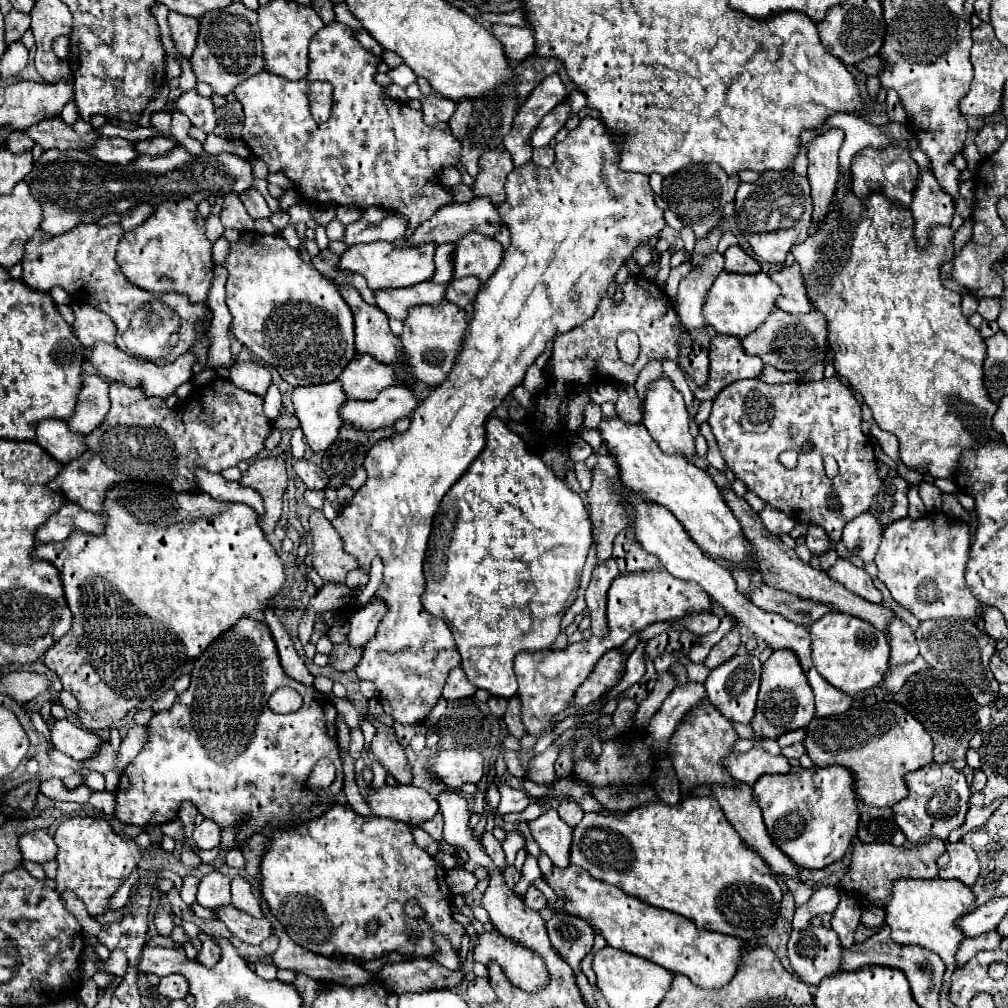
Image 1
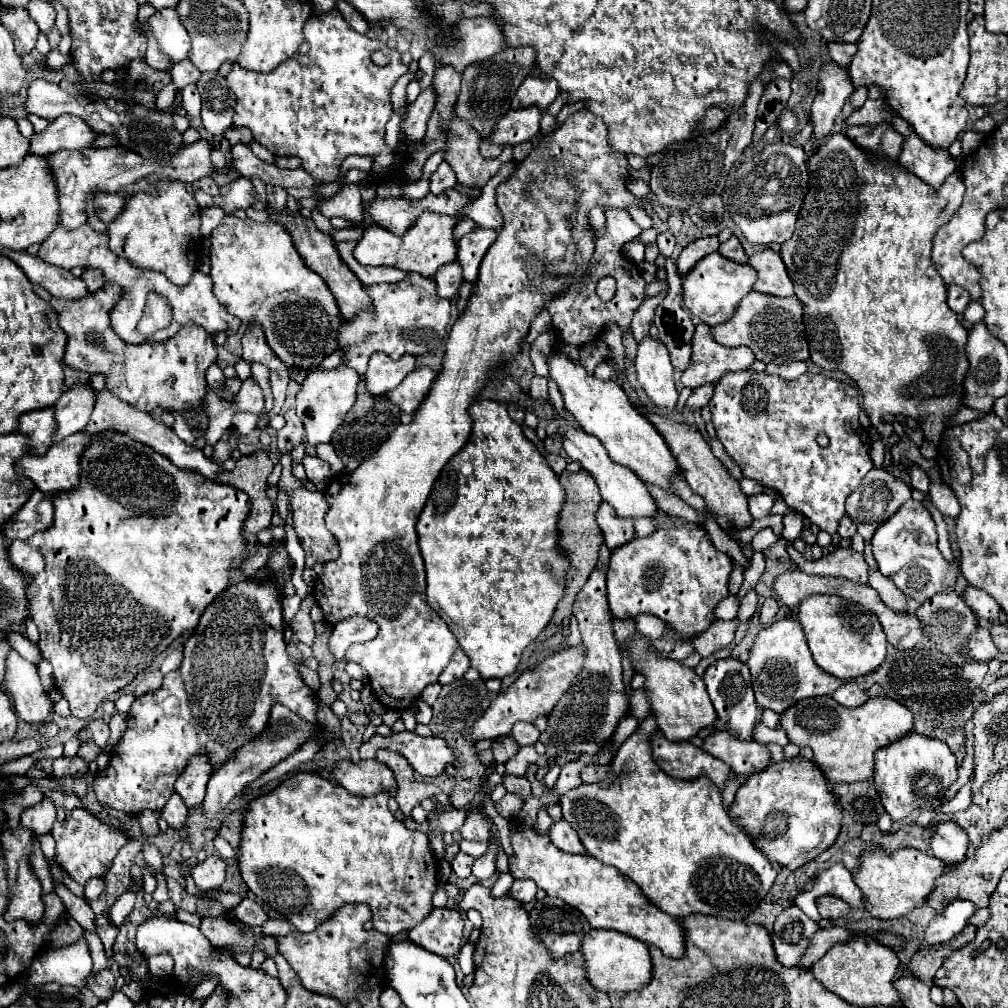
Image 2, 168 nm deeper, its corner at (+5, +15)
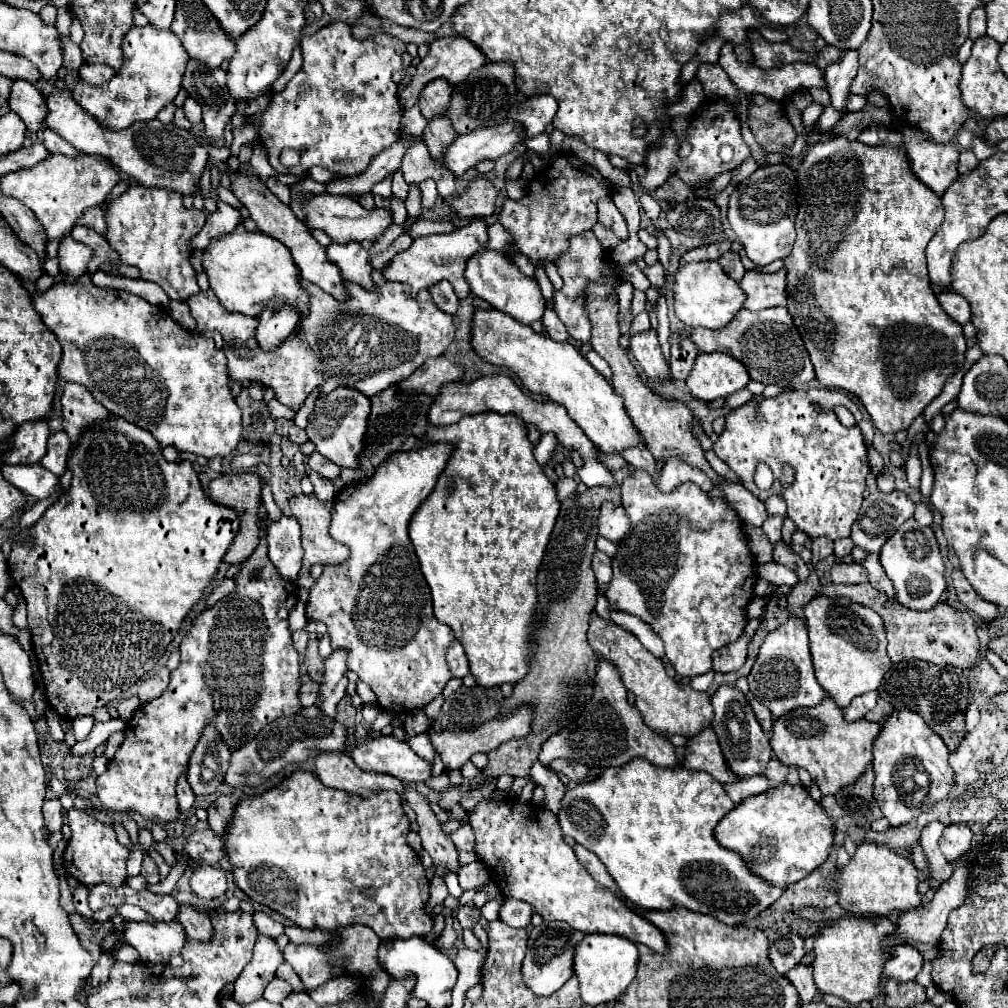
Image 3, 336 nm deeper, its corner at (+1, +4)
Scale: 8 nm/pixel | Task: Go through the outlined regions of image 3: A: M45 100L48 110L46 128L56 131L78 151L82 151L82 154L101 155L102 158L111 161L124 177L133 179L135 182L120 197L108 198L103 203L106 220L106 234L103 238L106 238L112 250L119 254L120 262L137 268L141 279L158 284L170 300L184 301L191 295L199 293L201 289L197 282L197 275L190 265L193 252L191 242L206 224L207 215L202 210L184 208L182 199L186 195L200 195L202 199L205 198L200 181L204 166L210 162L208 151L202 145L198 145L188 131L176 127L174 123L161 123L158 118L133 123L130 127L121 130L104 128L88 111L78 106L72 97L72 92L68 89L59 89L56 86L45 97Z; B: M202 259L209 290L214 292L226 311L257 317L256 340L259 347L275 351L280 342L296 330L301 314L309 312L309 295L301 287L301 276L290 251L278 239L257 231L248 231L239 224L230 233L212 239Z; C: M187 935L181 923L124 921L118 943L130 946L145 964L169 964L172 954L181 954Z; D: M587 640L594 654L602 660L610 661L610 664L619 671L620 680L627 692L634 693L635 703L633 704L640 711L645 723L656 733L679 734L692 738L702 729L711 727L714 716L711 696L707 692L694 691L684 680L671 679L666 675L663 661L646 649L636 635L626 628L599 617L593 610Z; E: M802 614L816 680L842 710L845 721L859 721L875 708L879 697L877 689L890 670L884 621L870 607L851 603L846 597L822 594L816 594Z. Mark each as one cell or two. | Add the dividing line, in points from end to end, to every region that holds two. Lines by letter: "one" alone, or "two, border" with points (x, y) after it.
A: two, border (135, 184), (176, 190), (182, 196)
B: two, border (300, 314), (291, 305), (285, 304), (276, 308), (266, 306), (258, 316)
C: one
D: one
E: two, border (876, 691), (873, 690), (860, 694), (841, 709)

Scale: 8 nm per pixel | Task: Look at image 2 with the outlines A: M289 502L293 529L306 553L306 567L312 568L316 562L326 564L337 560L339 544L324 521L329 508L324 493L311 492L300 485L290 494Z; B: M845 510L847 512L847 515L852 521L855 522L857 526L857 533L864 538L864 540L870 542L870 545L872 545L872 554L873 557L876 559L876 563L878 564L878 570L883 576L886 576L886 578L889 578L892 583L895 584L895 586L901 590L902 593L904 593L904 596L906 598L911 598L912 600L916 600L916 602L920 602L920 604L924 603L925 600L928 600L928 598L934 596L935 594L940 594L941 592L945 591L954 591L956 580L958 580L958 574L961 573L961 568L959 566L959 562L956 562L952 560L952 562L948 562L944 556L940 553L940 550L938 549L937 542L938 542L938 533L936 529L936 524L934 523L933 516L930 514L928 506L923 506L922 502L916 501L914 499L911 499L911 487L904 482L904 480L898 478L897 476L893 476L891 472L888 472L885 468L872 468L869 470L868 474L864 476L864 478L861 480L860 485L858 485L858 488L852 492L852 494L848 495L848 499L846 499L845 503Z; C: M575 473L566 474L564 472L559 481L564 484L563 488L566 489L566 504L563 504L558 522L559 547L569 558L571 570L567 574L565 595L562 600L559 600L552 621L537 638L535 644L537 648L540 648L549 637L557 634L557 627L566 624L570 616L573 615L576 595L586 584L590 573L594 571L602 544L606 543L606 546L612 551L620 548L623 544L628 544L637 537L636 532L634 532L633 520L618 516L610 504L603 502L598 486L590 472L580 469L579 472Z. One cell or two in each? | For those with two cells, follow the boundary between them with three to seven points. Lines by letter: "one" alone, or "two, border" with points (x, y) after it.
A: one
B: two, border (910, 499), (873, 532), (869, 541)
C: two, border (603, 502), (595, 513), (595, 519), (604, 543)

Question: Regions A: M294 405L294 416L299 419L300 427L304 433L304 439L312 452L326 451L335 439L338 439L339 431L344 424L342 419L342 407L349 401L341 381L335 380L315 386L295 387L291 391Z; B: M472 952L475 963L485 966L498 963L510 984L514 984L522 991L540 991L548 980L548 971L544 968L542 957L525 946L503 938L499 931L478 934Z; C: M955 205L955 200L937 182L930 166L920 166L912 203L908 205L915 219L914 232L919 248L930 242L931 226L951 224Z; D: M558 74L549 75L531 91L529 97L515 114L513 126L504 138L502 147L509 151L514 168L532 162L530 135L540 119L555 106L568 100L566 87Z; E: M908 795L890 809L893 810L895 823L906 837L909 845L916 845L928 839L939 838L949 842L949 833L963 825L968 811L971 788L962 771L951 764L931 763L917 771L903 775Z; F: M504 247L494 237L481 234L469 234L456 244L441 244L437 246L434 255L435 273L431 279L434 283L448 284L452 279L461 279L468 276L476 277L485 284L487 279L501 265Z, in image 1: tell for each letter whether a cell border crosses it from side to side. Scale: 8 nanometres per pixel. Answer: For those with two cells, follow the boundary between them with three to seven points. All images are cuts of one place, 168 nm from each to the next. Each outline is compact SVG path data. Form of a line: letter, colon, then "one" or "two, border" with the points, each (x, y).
A: one
B: one
C: one
D: one
E: one
F: two, border (456, 244), (452, 255), (454, 277)

